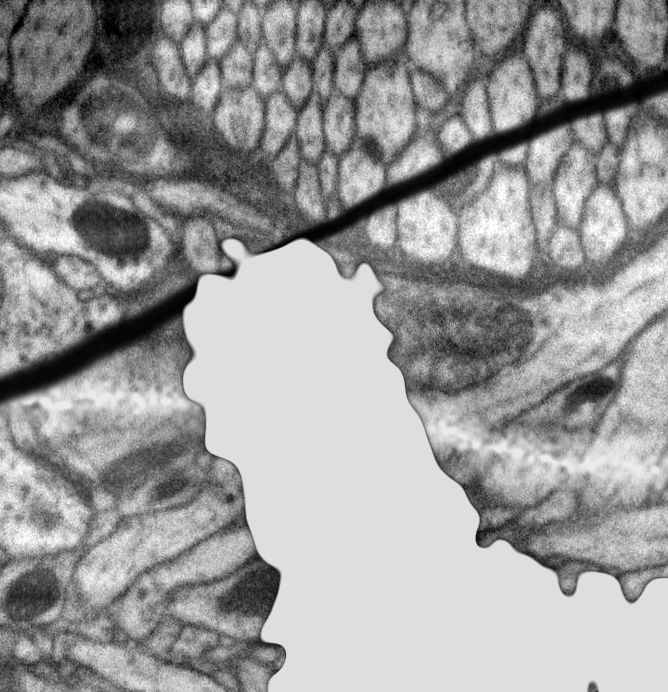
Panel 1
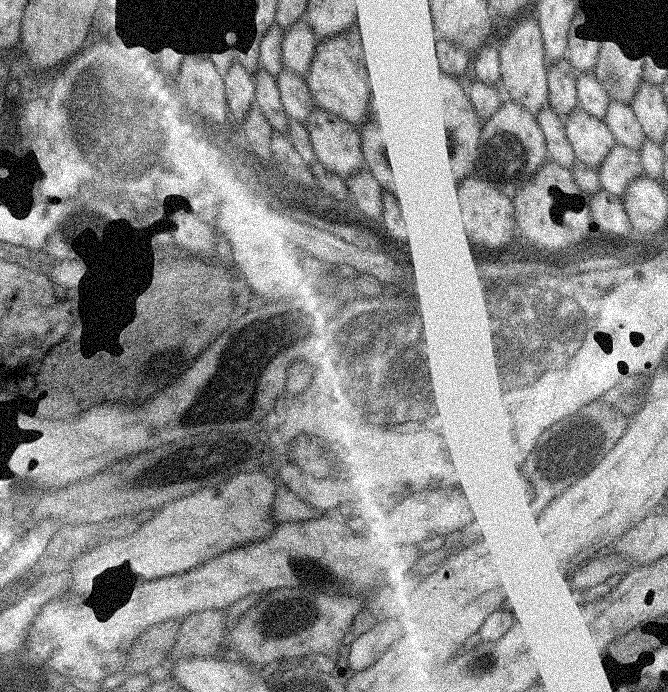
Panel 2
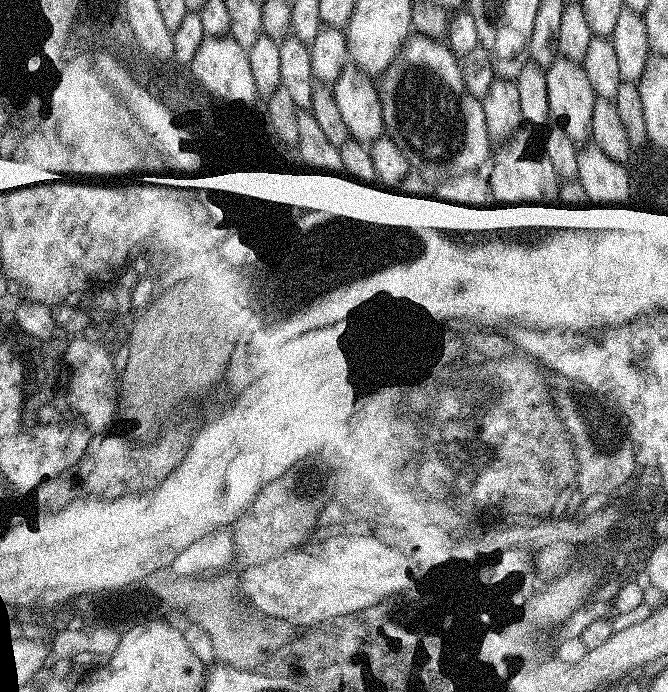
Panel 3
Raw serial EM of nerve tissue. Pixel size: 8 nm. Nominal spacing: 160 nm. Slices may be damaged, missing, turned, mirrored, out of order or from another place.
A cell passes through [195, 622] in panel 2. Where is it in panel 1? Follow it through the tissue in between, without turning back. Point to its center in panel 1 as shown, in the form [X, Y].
[191, 642]

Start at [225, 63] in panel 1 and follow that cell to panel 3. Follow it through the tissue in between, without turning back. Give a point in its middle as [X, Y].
[215, 18]

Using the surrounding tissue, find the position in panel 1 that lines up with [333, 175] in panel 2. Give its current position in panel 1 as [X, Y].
[344, 187]

